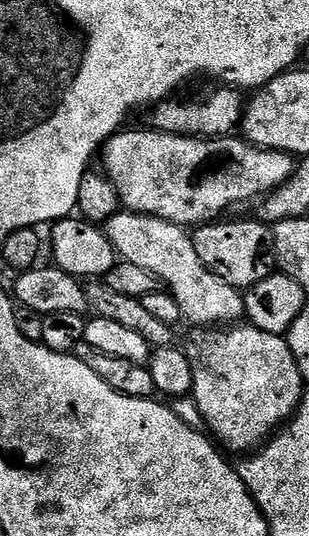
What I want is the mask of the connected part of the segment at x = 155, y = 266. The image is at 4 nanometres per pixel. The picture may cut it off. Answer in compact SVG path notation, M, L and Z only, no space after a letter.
M121 211L108 220L106 232L116 248L117 258L150 271L162 282L163 288L178 303L185 322L193 321L191 324L196 327L228 327L245 320L244 293L226 283L226 279L218 279L218 275L198 259L187 228L150 215Z

